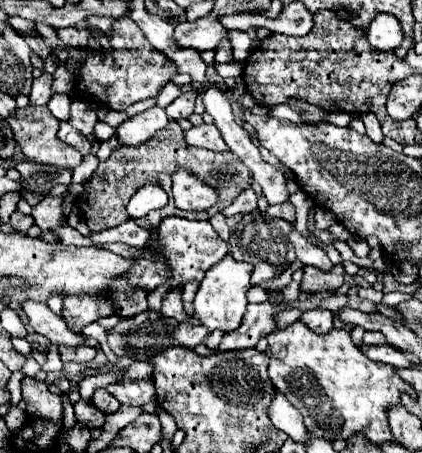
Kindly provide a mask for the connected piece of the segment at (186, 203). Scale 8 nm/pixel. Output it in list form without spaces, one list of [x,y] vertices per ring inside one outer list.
[[[178,168],[172,176],[172,194],[180,210],[208,210],[216,204],[218,194],[214,188],[202,184],[186,168]]]

